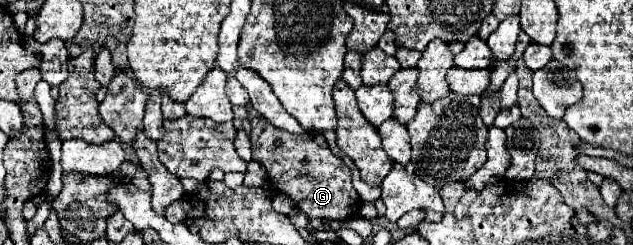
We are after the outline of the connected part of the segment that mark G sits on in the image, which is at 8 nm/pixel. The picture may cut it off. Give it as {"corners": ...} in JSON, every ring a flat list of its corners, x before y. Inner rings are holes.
{"corners":[[262,116,250,120,252,132,252,160,262,164,268,172,268,182,272,186,290,196,298,210,302,210,308,218,324,218,324,220,348,220,354,218,360,208,360,196,352,186,352,172,344,162,340,162,328,148,322,134,290,134,274,128,264,122]]}

